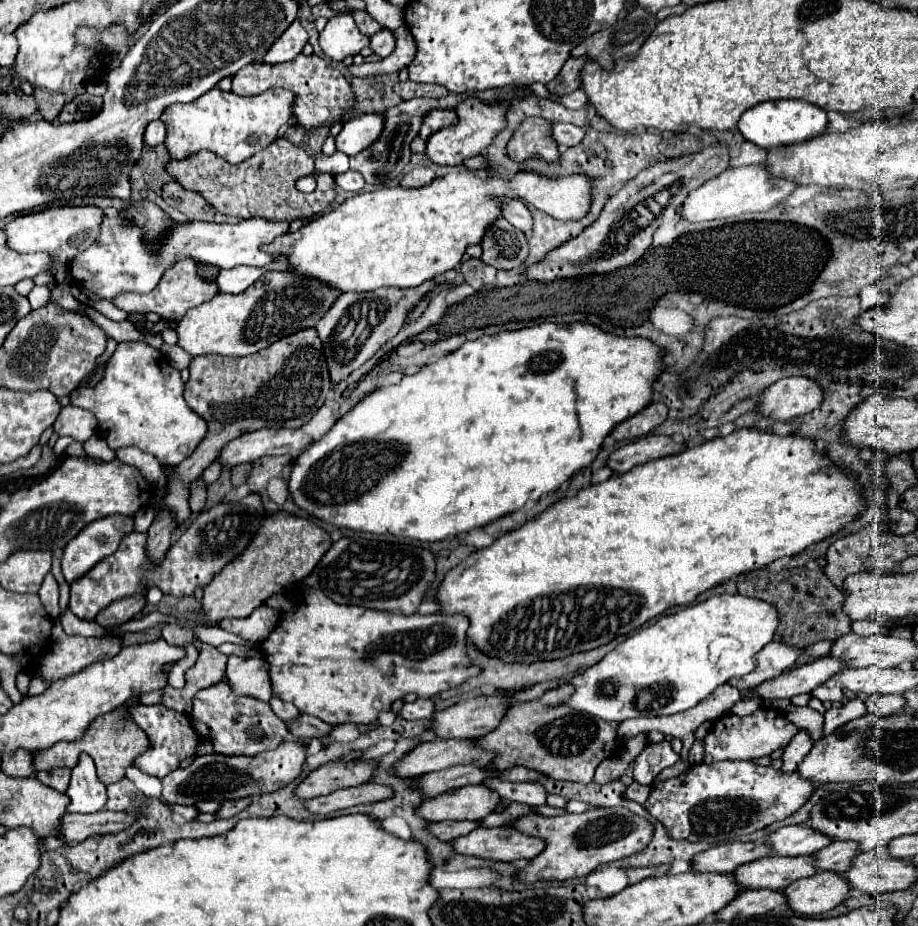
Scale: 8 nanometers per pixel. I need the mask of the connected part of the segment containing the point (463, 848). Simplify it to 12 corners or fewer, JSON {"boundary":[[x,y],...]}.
{"boundary":[[476,828],[456,854],[494,862],[534,858],[544,842],[514,828]]}

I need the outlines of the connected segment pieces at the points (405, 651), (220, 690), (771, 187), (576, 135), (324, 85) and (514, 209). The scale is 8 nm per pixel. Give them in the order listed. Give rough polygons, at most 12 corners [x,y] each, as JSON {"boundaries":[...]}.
{"boundaries":[[[300,586],[260,642],[272,694],[334,726],[480,672],[466,616]],[[226,680],[194,696],[214,752],[254,756],[284,742],[270,704]],[[766,164],[726,168],[692,190],[692,222],[766,212],[798,188]],[[552,124],[556,144],[576,146],[584,130],[574,124]],[[324,58],[248,64],[232,76],[240,96],[270,86],[294,92],[304,130],[342,128],[356,104],[350,82]],[[496,198],[502,216],[528,234],[532,214],[514,198]]]}

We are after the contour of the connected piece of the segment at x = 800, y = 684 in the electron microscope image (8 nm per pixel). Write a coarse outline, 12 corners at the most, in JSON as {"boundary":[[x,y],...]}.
{"boundary":[[838,658],[786,670],[752,688],[754,698],[792,698],[824,684]]}

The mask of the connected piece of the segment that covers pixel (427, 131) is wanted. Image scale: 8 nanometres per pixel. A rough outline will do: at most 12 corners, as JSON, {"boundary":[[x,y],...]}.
{"boundary":[[430,110],[418,136],[426,140],[436,130],[456,122],[454,110]]}

